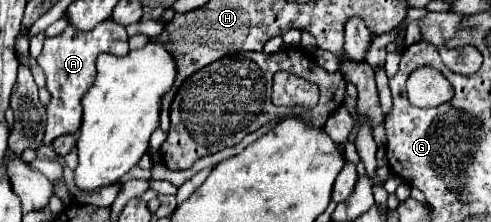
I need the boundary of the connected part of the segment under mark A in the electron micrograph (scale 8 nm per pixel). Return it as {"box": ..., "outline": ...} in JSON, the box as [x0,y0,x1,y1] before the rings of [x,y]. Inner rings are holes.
{"box":[37,20,129,146],"outline":[[[105,20],[89,32],[75,30],[75,26],[67,26],[63,34],[55,38],[47,38],[43,44],[43,52],[37,58],[37,64],[43,68],[47,76],[47,90],[51,92],[51,102],[47,106],[47,128],[43,144],[51,146],[57,136],[75,134],[81,128],[81,98],[93,86],[97,68],[95,60],[101,52],[109,52],[115,56],[125,56],[129,52],[129,34],[125,26],[119,26],[113,20]]]}

